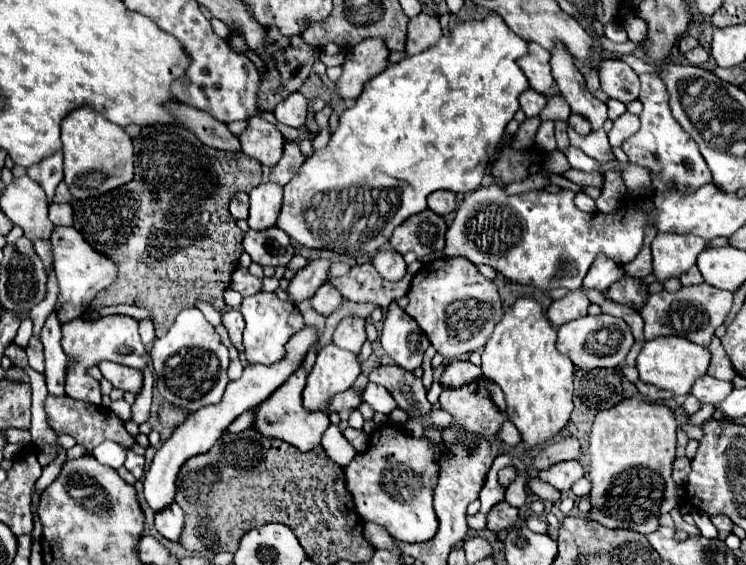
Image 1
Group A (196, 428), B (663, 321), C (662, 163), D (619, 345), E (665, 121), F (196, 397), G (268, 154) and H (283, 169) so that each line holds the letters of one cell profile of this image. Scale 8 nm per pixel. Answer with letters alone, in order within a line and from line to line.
A
B
C E
D
F
G
H

